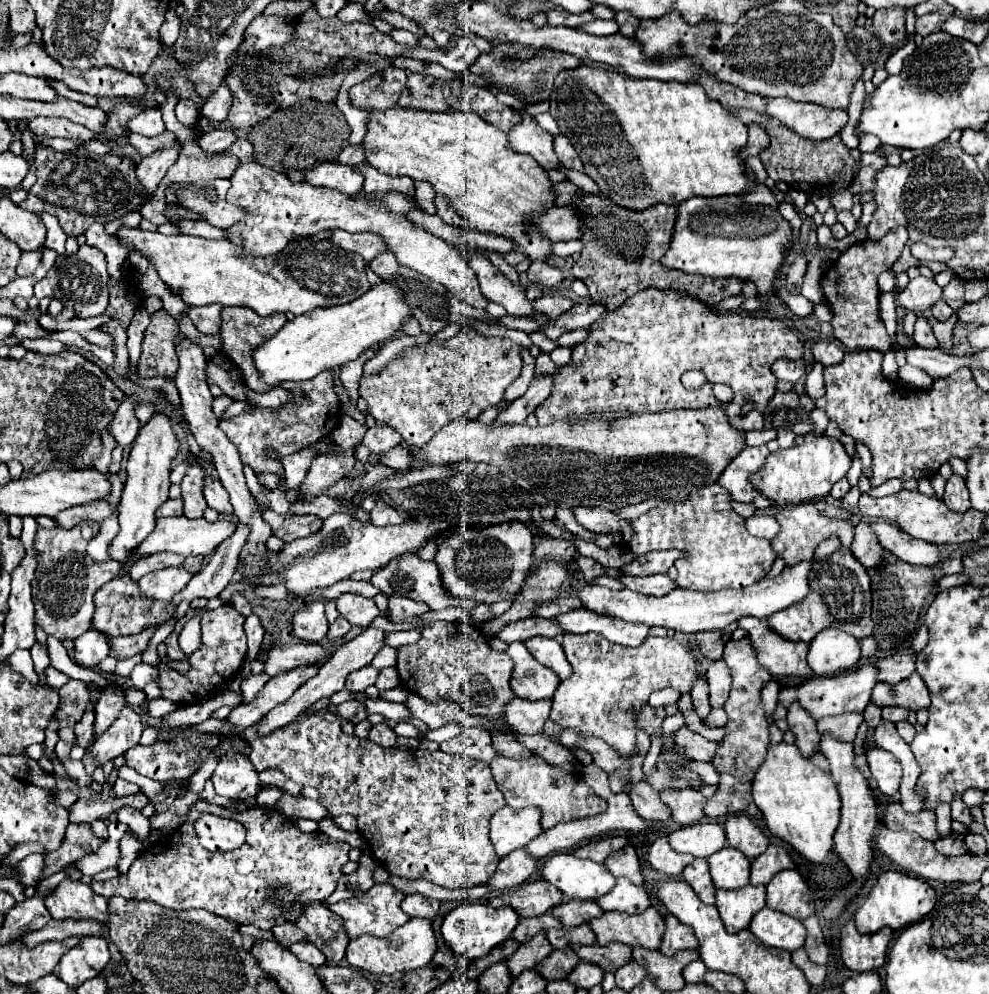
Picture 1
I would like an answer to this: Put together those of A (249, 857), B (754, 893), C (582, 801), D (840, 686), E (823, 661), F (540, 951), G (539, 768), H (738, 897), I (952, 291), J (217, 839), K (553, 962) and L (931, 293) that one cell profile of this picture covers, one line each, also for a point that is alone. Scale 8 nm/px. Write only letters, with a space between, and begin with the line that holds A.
A
B H
C G
D
E
F
I
J
K
L

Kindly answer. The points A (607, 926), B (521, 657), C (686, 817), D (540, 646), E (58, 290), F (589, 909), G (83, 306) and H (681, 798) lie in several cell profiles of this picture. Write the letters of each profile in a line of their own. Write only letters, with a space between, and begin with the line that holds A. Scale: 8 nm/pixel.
A
B
C H
D
E G
F

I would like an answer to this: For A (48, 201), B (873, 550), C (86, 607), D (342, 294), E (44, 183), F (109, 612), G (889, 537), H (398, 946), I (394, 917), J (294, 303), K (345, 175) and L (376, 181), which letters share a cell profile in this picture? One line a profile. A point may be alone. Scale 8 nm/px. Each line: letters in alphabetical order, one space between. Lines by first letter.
A E
B
C
D J
F
G
H
I
K
L

